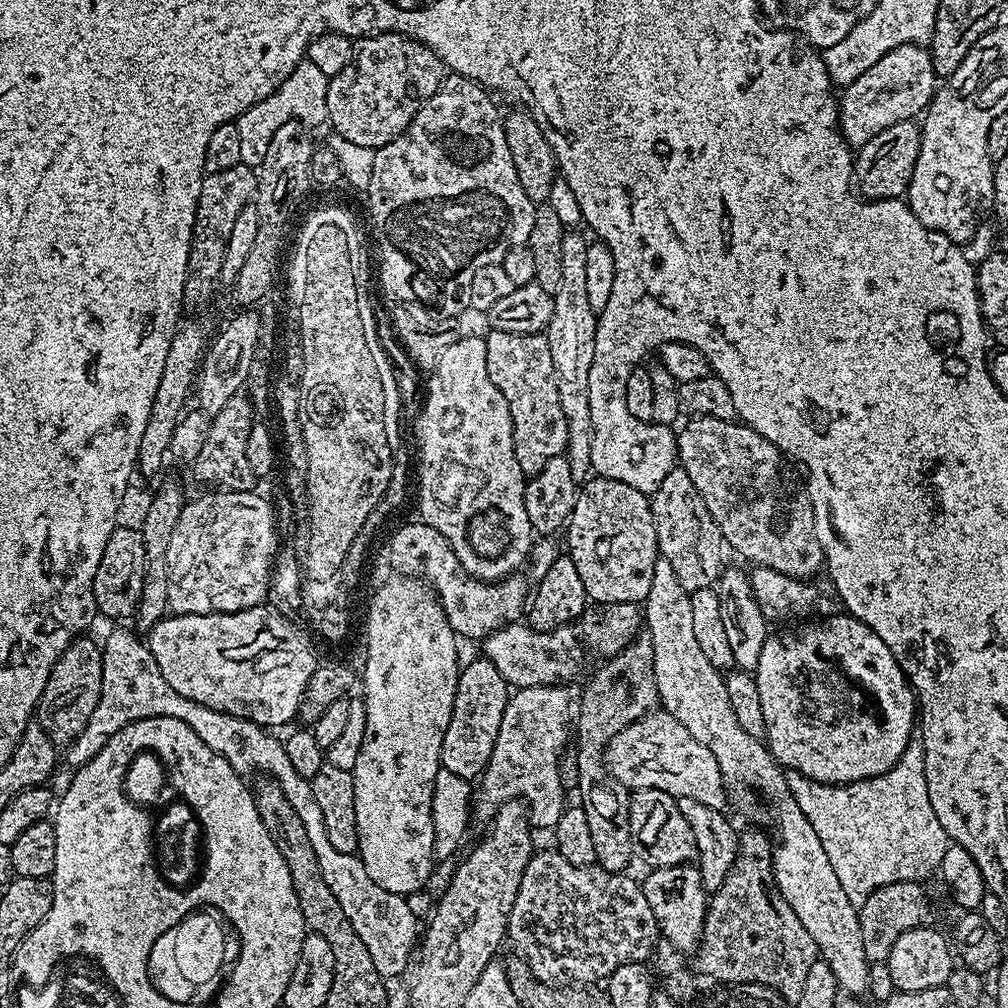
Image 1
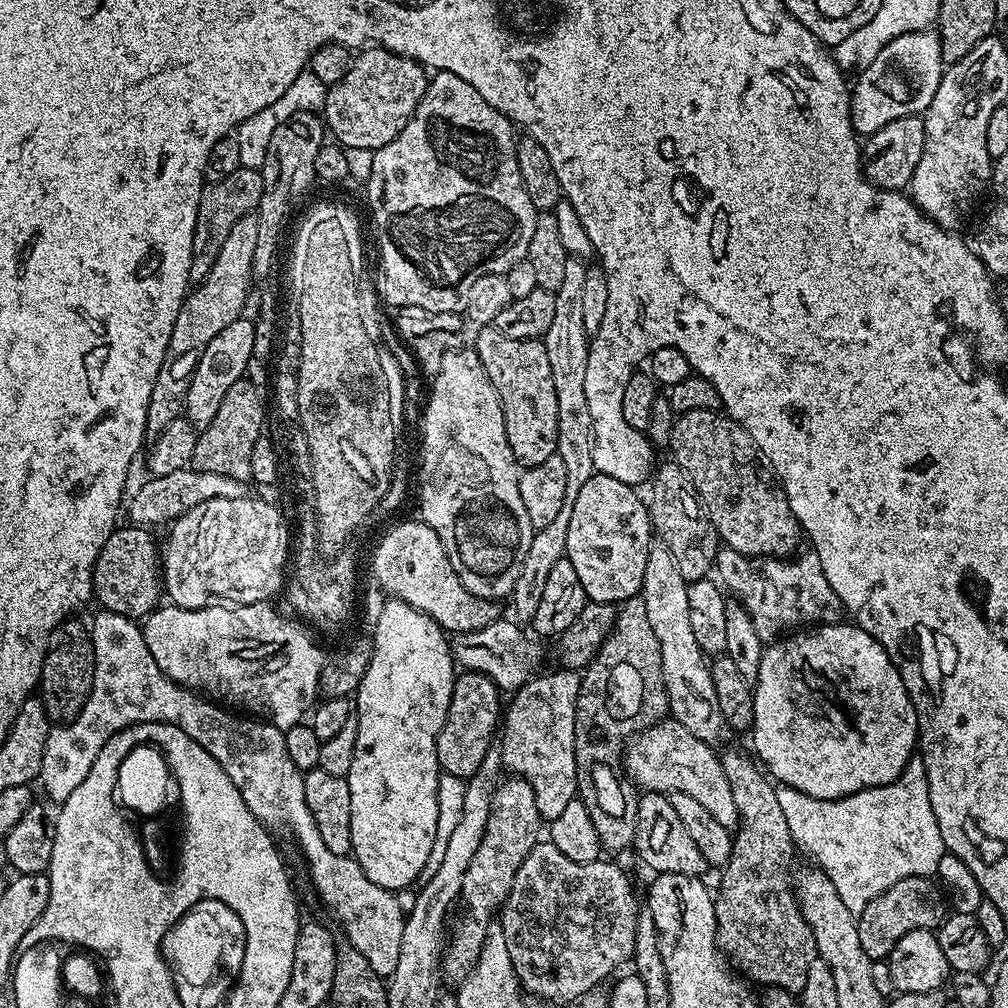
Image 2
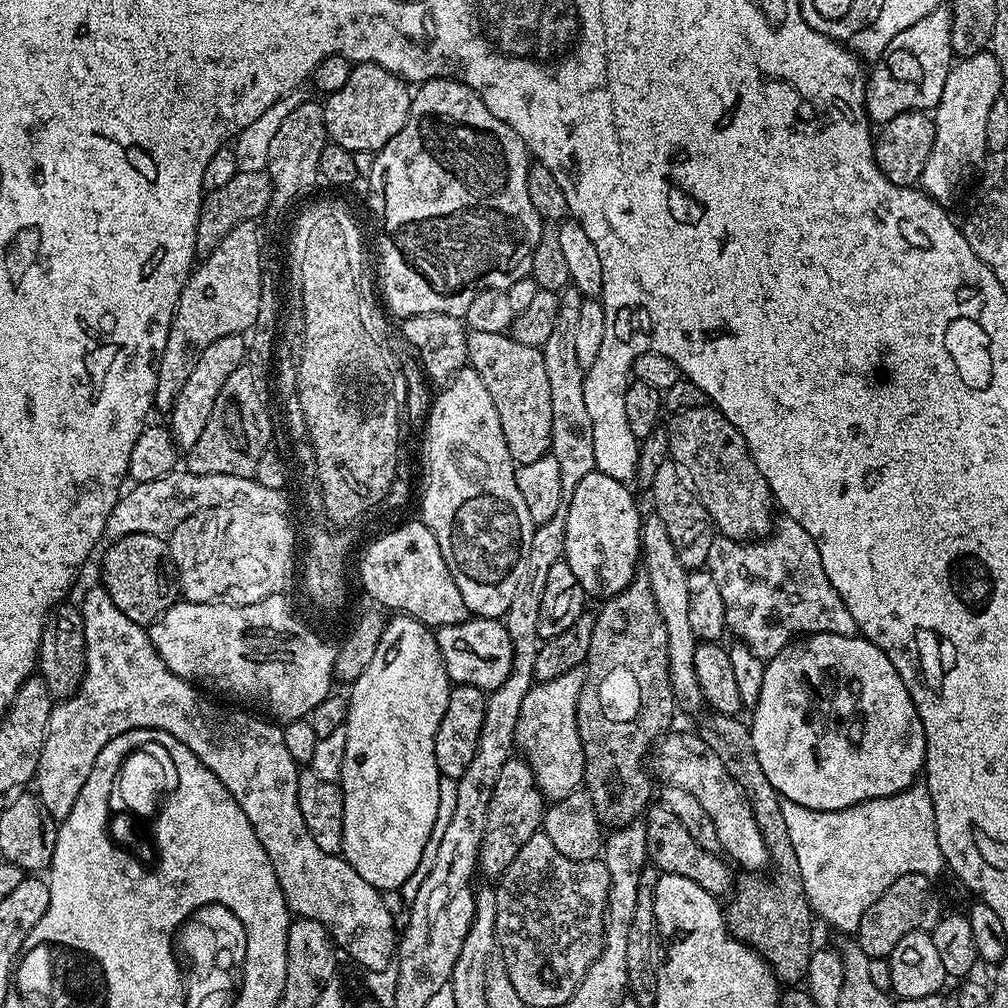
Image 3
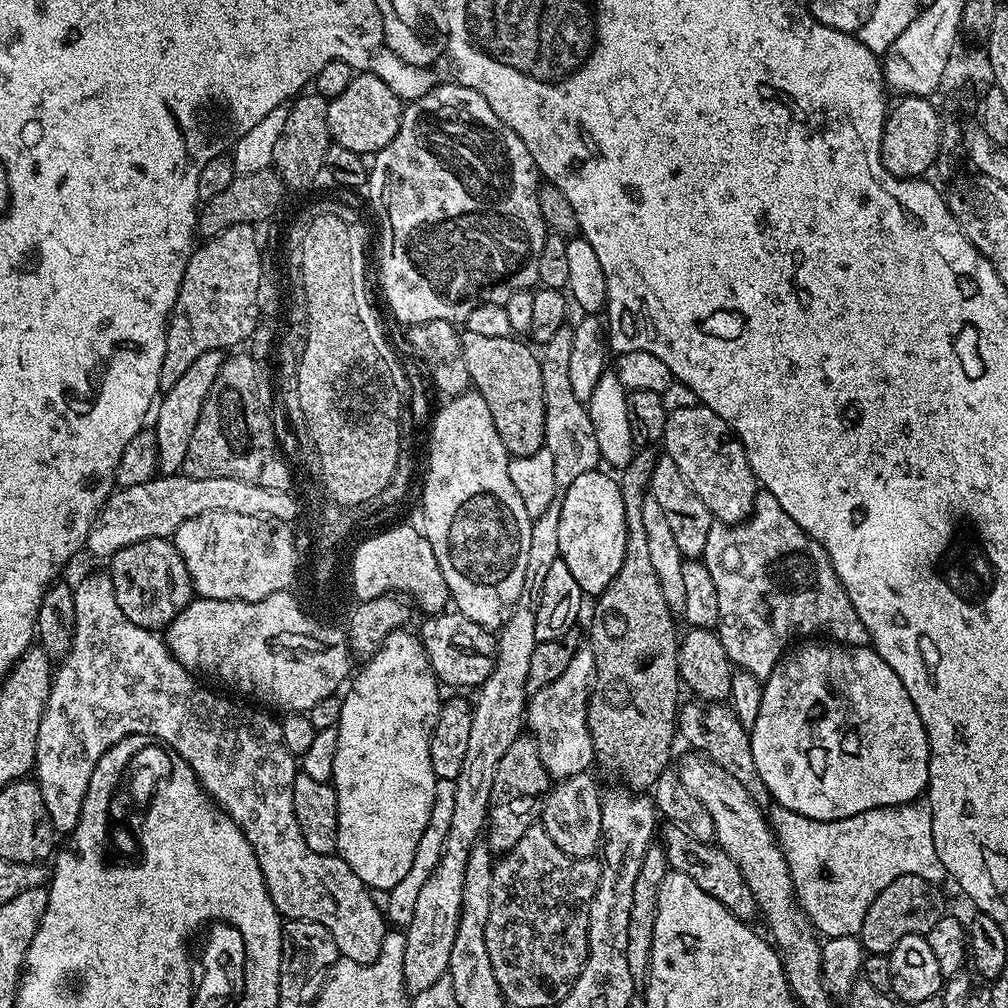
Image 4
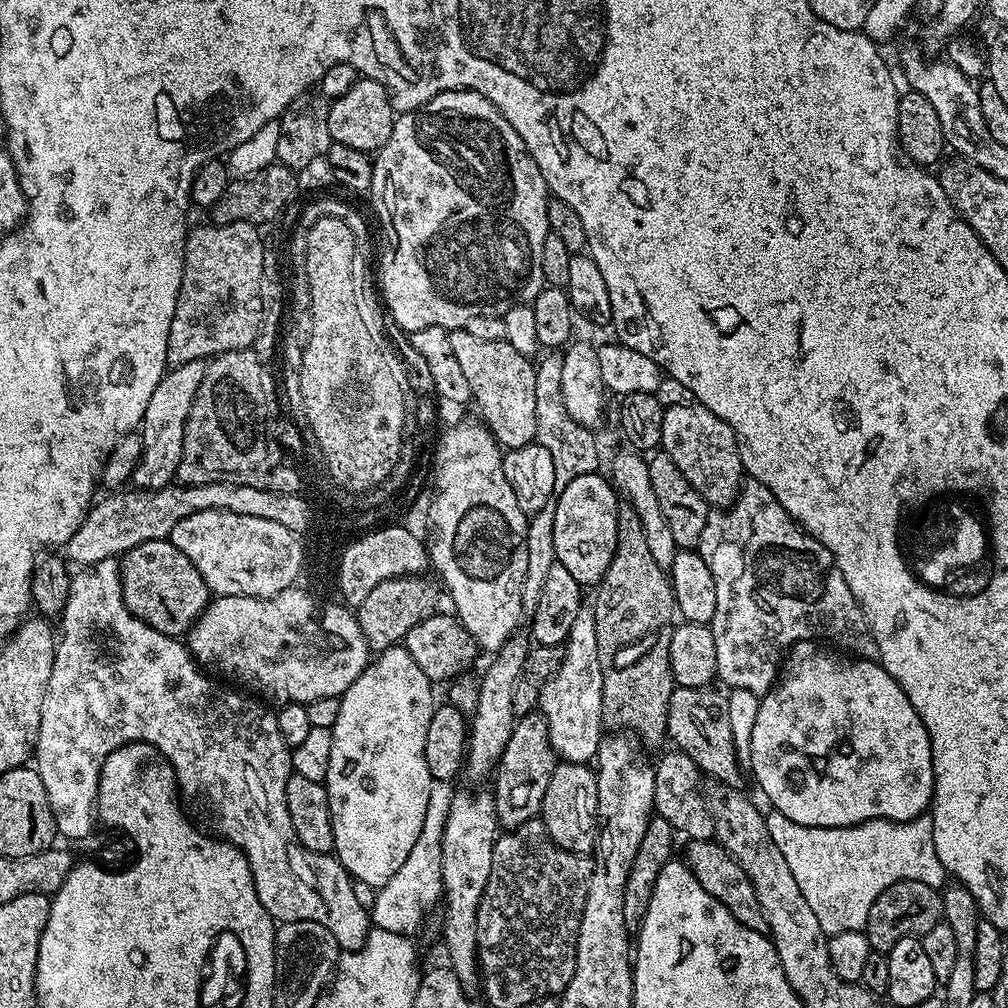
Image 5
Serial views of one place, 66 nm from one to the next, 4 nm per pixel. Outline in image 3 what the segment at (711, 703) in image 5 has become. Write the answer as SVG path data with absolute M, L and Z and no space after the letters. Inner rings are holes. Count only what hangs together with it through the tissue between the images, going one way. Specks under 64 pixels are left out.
M708 714L698 728L702 742L706 742L706 746L710 746L714 754L718 754L722 766L730 770L730 778L738 782L745 798L748 799L762 838L766 842L771 872L773 871L769 884L760 874L744 874L741 880L739 877L735 881L734 891L727 901L729 904L726 904L728 930L735 939L753 948L772 967L777 981L796 986L805 979L814 951L814 913L808 907L808 899L798 870L798 858L794 858L794 846L790 843L790 834L786 830L785 820L782 819L782 798L774 790L774 786L770 786L770 778L766 778L763 772L758 762L758 754L754 754L751 727L742 721L743 719L735 716Z

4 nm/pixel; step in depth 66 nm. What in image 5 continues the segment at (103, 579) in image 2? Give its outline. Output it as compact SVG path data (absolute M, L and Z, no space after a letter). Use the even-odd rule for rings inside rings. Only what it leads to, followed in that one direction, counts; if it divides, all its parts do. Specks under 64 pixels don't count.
M171 539L142 542L123 554L120 560L122 598L130 610L142 622L167 636L183 637L204 613L210 593L202 574L172 544Z

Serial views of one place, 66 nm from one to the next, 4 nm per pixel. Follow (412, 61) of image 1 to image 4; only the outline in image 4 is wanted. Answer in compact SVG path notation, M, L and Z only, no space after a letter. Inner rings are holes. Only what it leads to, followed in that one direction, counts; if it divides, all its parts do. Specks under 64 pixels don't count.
M372 72L353 75L350 86L328 101L328 135L331 143L346 146L346 150L358 153L381 152L400 129L400 97Z

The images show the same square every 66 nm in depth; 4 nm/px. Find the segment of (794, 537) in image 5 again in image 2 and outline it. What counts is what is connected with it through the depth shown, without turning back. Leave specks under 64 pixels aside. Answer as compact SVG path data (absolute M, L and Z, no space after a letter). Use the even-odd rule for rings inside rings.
M724 546L716 553L714 572L719 583L729 593L732 591L736 595L733 597L744 605L761 642L775 642L805 626L838 624L845 619L844 604L838 594L834 594L830 582L826 582L818 554L811 550L804 551L791 558L744 556Z

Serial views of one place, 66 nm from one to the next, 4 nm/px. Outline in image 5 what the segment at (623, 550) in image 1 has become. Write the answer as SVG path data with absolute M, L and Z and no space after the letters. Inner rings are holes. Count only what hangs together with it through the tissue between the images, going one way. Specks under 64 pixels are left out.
M599 471L582 474L566 486L554 500L554 554L556 563L566 566L566 571L573 576L574 582L582 586L599 585L604 579L610 560L614 558L614 548L618 542L618 510L621 501L618 493L607 475L600 476Z

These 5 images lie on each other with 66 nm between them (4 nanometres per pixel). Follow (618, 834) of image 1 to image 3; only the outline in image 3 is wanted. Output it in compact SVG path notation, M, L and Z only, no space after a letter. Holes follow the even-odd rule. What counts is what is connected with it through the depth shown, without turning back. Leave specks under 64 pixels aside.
M636 575L626 590L607 597L601 604L604 605L600 612L595 613L594 634L590 638L584 685L576 703L576 717L584 755L583 791L594 802L601 825L619 826L632 823L649 807L654 796L654 776L646 767L646 761L657 741L673 727L672 719L678 716L678 709L674 690L670 686L666 624L662 622L662 614L658 614L658 602L654 602L654 590L650 590L647 575Z

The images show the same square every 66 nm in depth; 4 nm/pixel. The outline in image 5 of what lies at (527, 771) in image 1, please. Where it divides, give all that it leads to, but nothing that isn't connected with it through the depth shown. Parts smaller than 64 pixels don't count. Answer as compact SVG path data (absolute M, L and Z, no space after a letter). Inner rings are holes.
M581 607L568 639L562 645L562 666L540 695L538 711L548 718L548 737L561 761L588 764L595 761L596 751L606 732L602 710L602 666L598 662L598 630L596 613L591 607Z

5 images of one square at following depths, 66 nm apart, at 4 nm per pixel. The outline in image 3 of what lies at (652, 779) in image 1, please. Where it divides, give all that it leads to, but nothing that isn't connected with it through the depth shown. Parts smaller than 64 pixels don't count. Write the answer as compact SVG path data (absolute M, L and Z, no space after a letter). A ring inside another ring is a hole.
M675 732L665 735L655 745L654 755L650 760L655 779L670 786L682 786L682 790L694 794L694 798L698 798L698 802L702 802L706 814L710 814L710 818L718 830L718 842L723 855L729 861L737 860L744 870L752 874L764 870L760 868L767 869L770 861L766 842L762 838L760 827L754 818L748 799L745 798L738 782L734 782L734 778L730 778L730 770L726 770L726 766L722 766L718 754L714 754L714 750L710 750L710 746L706 746L706 742L702 742L699 734L692 733L691 736L688 732Z

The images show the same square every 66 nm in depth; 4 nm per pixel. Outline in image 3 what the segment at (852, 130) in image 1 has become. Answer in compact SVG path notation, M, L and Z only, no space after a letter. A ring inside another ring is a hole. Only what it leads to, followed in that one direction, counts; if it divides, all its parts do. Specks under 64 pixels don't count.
M941 6L930 10L922 22L914 22L902 34L894 34L890 46L871 65L867 73L868 93L864 105L869 121L882 126L890 118L903 112L923 112L935 109L942 96L954 53L950 46L952 9Z

